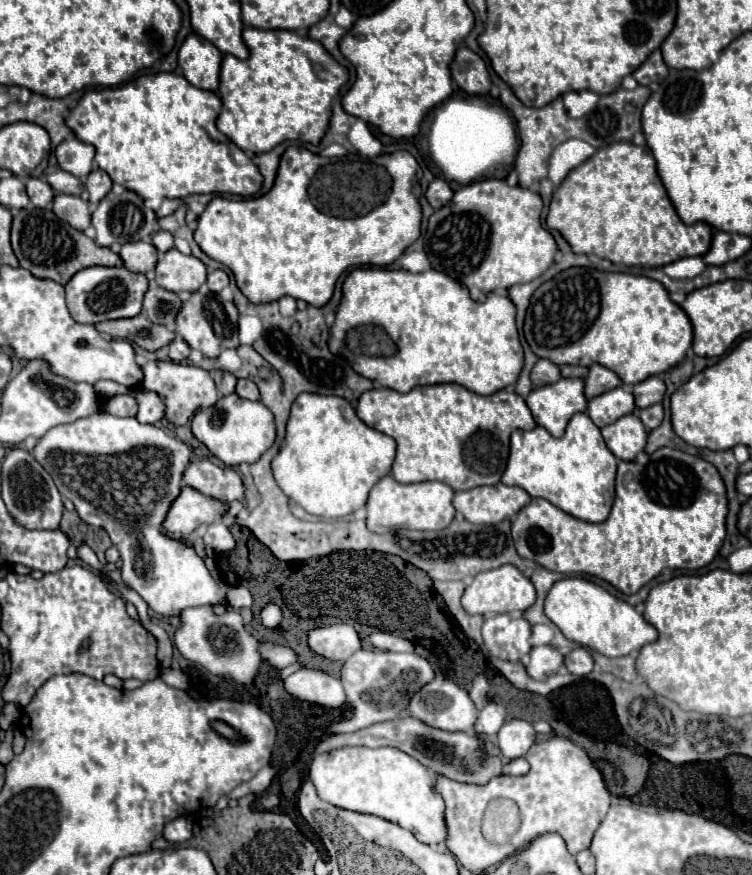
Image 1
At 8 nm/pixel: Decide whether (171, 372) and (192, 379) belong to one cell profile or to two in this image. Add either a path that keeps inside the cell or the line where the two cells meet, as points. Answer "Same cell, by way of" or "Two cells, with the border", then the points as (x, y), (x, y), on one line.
Same cell, by way of (185, 384)

